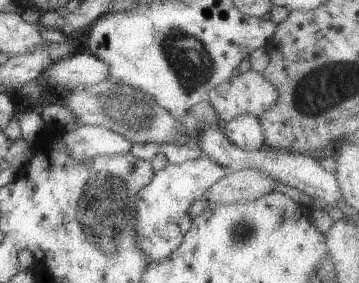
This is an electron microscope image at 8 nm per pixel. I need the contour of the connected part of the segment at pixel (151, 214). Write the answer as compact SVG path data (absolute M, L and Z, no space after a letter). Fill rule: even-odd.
M201 155L180 164L169 163L165 169L154 173L153 179L139 191L137 199L139 235L143 239L145 253L149 253L151 261L167 259L175 249L179 249L187 231L191 229L191 204L200 199L209 187L213 187L219 179L231 172L229 168L221 167L217 162Z

